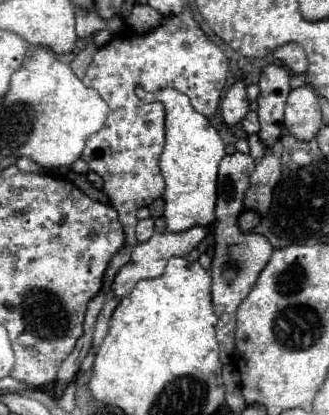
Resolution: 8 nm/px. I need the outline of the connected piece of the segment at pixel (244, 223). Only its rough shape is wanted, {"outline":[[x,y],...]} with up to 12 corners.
{"outline":[[244,210],[240,228],[252,232],[262,222],[256,210]]}

